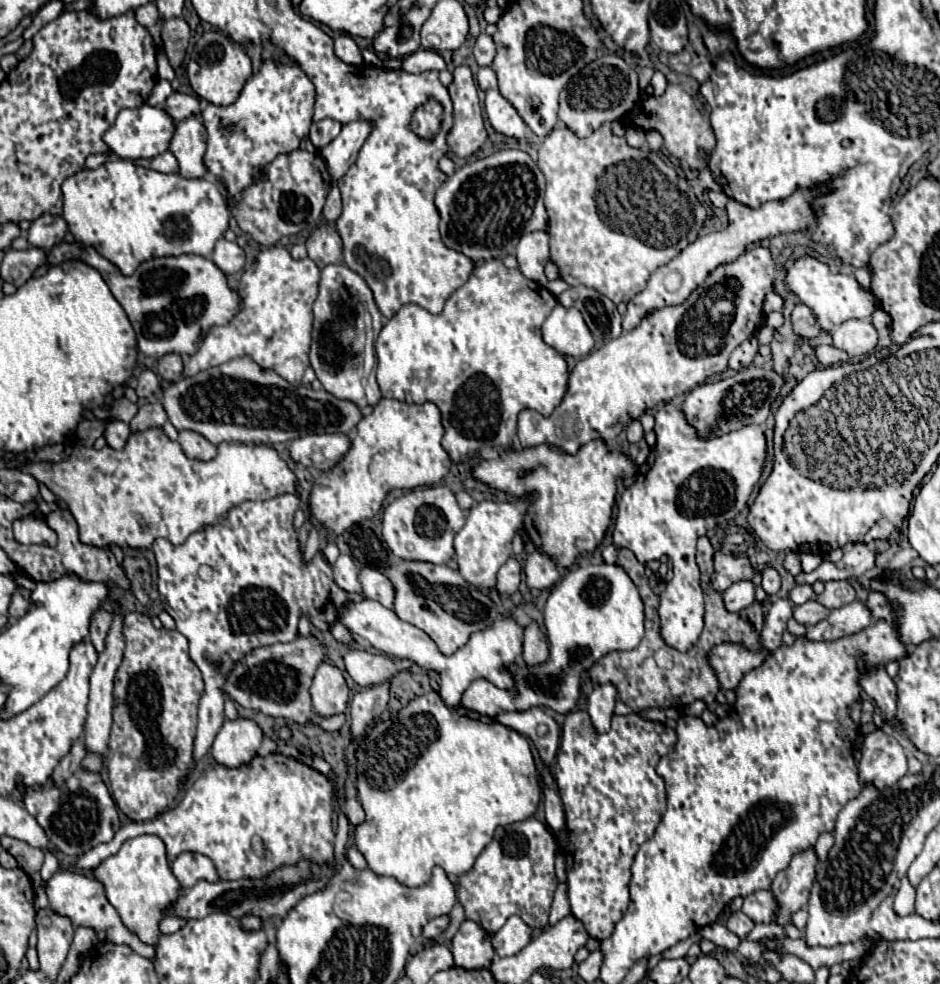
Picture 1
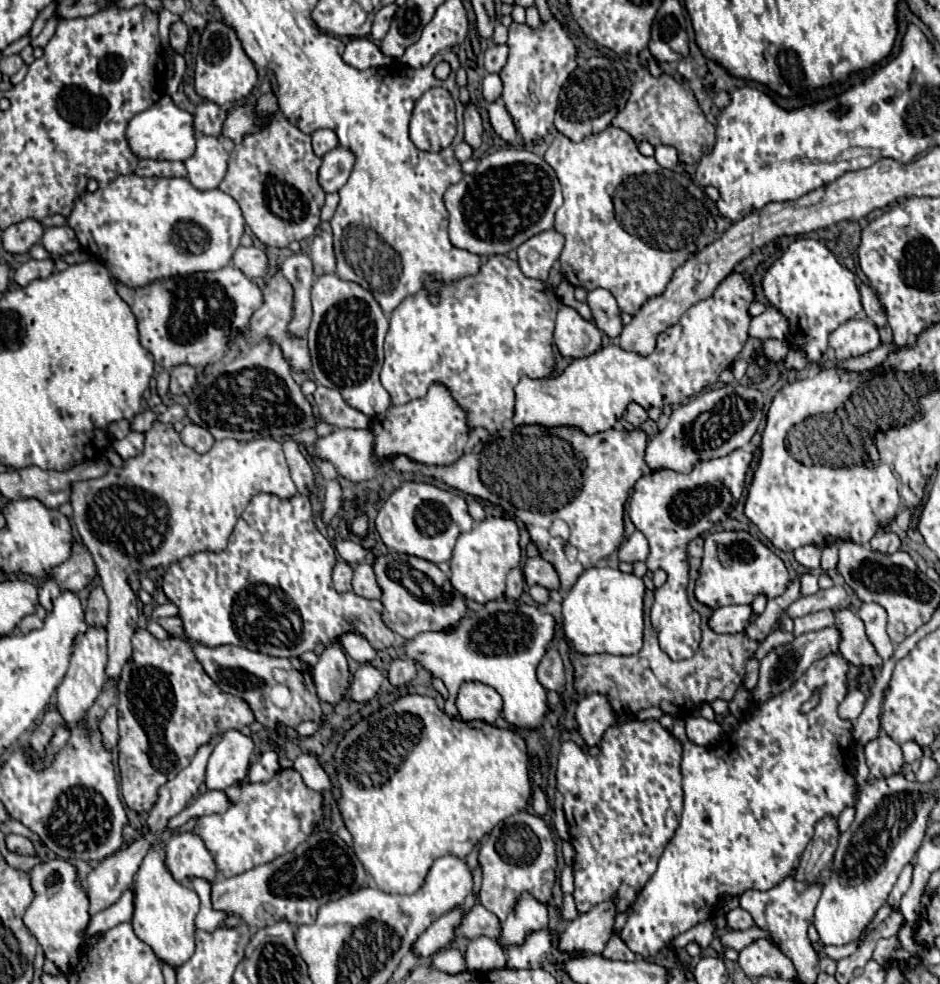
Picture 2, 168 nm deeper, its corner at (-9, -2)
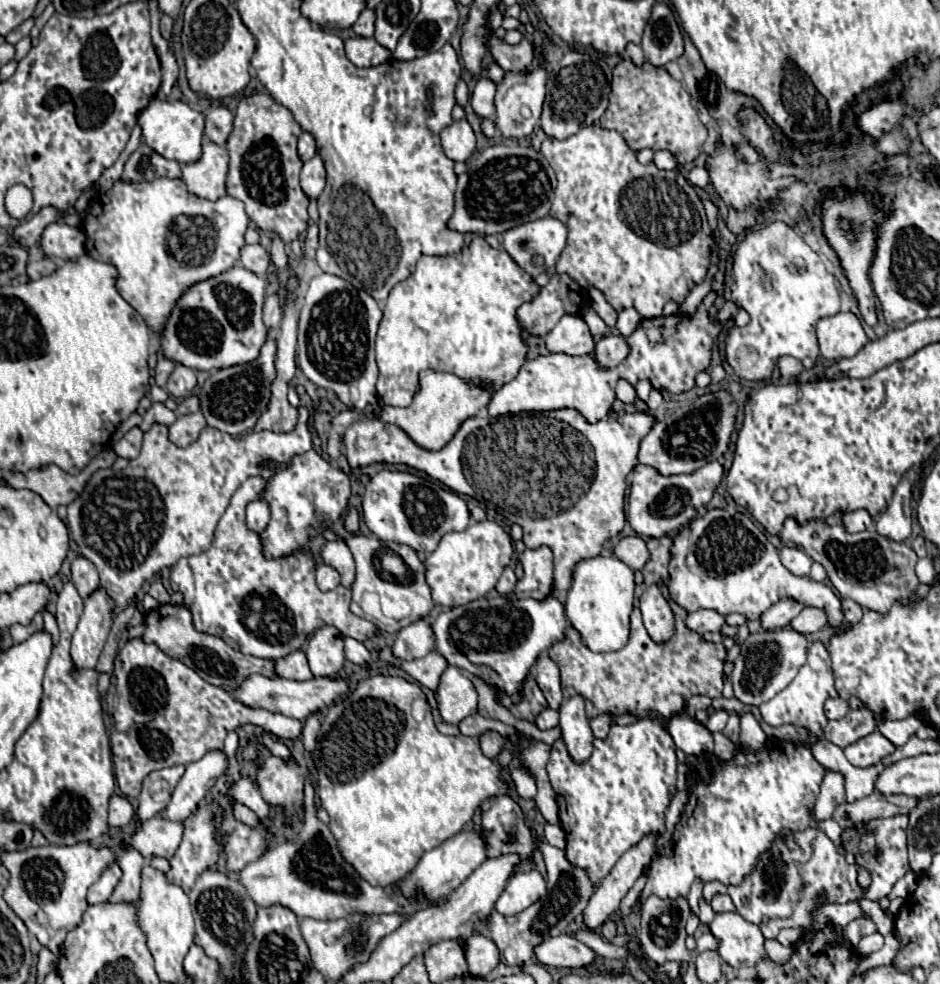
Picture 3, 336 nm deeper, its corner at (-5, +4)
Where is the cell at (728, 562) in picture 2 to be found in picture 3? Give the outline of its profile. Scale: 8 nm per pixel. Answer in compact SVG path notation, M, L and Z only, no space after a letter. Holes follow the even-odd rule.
M736 504L706 510L704 516L696 516L690 522L690 546L688 528L682 528L672 538L668 566L670 576L666 582L670 598L686 612L696 612L698 608L716 610L724 616L738 612L746 620L758 620L760 614L778 600L794 598L804 606L826 610L830 624L842 626L840 598L836 598L832 588L824 582L814 582L806 576L794 576L790 570L786 570L780 562L778 550L768 542L756 520L746 512L748 510Z

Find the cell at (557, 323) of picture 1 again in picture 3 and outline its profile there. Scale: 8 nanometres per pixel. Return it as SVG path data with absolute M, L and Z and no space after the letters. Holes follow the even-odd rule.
M566 314L546 336L548 352L586 356L594 350L592 334L580 316Z

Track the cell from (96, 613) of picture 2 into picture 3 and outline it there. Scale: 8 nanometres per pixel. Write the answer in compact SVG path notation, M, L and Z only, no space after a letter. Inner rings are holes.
M76 556L76 560L72 562L72 582L78 588L82 598L92 594L92 590L96 590L100 586L96 568L94 568L94 564L88 558Z

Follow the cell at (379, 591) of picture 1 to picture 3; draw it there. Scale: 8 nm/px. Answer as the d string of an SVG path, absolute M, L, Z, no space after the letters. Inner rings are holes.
M338 540L326 542L320 550L320 558L326 566L332 566L334 570L338 570L342 576L342 586L350 588L356 570L354 570L354 562L348 546L344 546L344 542L338 542Z

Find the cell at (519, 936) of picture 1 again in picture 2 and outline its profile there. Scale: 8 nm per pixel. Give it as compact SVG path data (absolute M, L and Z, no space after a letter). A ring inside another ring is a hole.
M524 894L518 900L514 912L506 918L506 922L502 922L502 932L498 940L502 948L508 950L514 946L522 946L532 932L544 928L548 928L548 908L538 900L532 900L532 896Z

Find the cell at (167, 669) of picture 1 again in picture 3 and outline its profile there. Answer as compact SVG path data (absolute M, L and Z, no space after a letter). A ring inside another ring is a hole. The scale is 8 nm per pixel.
M140 638L120 646L112 672L112 762L116 782L124 796L136 798L142 780L152 770L200 760L210 750L222 750L230 730L242 724L256 724L280 740L302 736L302 722L284 718L282 714L264 714L264 710L248 710L240 706L226 690L204 682L192 668L168 658L158 646L144 644Z

